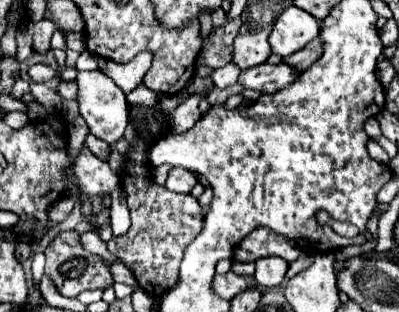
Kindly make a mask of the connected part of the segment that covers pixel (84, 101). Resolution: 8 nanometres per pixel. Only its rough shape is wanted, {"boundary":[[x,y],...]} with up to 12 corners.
{"boundary":[[80,71],[80,115],[110,145],[128,125],[128,101],[102,71]]}

